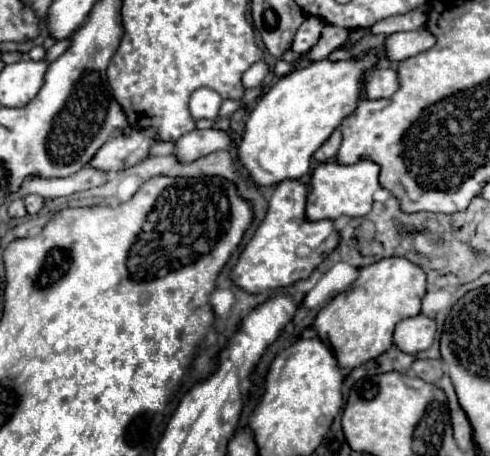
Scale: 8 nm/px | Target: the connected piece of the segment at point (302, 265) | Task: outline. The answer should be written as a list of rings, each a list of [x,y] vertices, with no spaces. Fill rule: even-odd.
[[[286,179],[278,183],[274,195],[270,197],[266,219],[256,229],[254,237],[244,247],[236,267],[232,269],[230,277],[240,289],[260,293],[264,289],[280,289],[300,279],[308,279],[312,271],[340,245],[340,233],[336,231],[332,219],[310,221],[306,217],[306,199],[308,185],[302,181]],[[302,247],[308,249],[306,255],[300,255]]]

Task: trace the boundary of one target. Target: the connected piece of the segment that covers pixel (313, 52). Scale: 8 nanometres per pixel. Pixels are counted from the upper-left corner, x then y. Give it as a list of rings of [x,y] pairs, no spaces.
[[[326,25],[322,29],[322,35],[318,39],[318,43],[306,53],[306,59],[310,61],[320,61],[320,59],[328,59],[328,55],[332,51],[336,51],[338,47],[344,45],[344,41],[348,39],[348,29],[342,29],[342,27],[336,27],[336,25]]]

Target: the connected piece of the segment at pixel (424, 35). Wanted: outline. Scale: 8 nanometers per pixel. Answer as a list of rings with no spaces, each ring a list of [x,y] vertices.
[[[402,31],[386,39],[386,57],[392,61],[408,59],[420,51],[428,51],[436,45],[436,37],[428,31]]]

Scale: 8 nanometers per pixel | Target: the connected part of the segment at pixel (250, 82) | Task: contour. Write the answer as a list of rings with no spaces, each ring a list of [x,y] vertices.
[[[264,61],[254,63],[254,65],[246,71],[246,77],[244,77],[244,81],[242,81],[244,89],[260,87],[260,85],[262,85],[262,79],[264,79],[264,75],[266,75],[266,73],[268,73],[268,65],[266,65]]]

